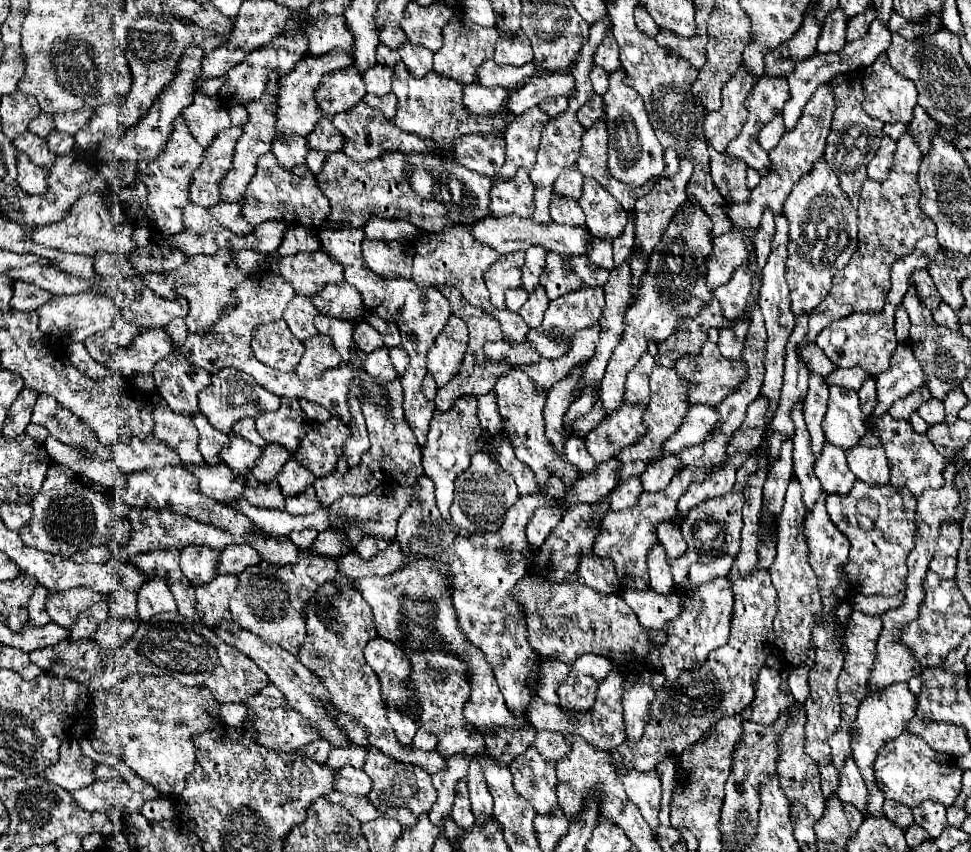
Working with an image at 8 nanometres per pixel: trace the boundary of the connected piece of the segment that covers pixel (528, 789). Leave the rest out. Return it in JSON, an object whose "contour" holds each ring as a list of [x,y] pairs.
{"contour":[[[534,746],[510,762],[516,792],[526,798],[538,814],[550,814],[556,802],[556,764],[546,762]]]}

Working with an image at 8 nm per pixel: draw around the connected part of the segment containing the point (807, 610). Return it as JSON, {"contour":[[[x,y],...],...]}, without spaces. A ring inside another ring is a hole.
{"contour":[[[792,480],[786,492],[786,504],[778,516],[778,546],[774,564],[768,568],[774,588],[778,592],[778,614],[774,618],[774,644],[782,652],[788,666],[798,666],[808,660],[808,654],[816,652],[810,644],[810,630],[816,618],[822,614],[822,598],[818,592],[818,576],[808,562],[806,536],[802,534],[802,518],[806,516],[806,506],[802,504],[802,490],[798,480]]]}

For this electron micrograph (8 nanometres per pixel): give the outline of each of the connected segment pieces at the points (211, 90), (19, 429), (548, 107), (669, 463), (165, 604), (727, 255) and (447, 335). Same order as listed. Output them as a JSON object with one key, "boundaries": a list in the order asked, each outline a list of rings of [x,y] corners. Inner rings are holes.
{"boundaries":[[[[220,76],[220,78],[210,78],[204,82],[204,86],[200,88],[200,92],[208,94],[208,96],[218,96],[218,90],[220,86],[226,82],[226,76]]],[[[24,388],[18,394],[18,398],[10,406],[8,416],[4,420],[4,428],[2,428],[4,438],[16,438],[16,436],[24,434],[24,430],[30,424],[30,414],[32,414],[32,406],[34,406],[36,398],[38,398],[38,394],[34,394],[34,390],[30,390],[30,388]]],[[[552,98],[552,100],[544,100],[544,102],[540,102],[538,104],[538,108],[542,110],[542,112],[546,112],[550,118],[556,118],[558,114],[562,114],[564,110],[566,110],[566,106],[568,106],[568,98]]],[[[664,456],[662,460],[652,462],[640,478],[644,492],[664,490],[670,484],[670,478],[674,476],[674,472],[680,468],[680,464],[682,462],[678,458],[672,458],[672,456]]],[[[150,578],[138,590],[138,616],[140,620],[150,620],[158,612],[174,612],[176,602],[168,590],[164,578]]],[[[734,228],[728,234],[722,234],[714,240],[714,252],[706,262],[708,284],[720,286],[730,282],[732,272],[746,264],[750,258],[750,248],[746,246],[746,236],[742,230]]],[[[450,316],[448,324],[428,352],[428,372],[434,376],[438,386],[448,384],[450,378],[458,372],[466,352],[466,342],[466,324],[458,316]]]]}

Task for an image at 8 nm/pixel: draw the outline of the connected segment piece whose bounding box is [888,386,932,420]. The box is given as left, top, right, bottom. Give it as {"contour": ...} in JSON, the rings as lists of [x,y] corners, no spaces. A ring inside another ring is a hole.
{"contour":[[[922,386],[922,388],[914,390],[912,394],[908,394],[906,398],[900,398],[898,402],[894,402],[894,404],[890,406],[888,414],[890,414],[892,418],[898,418],[898,420],[908,420],[908,418],[910,418],[910,414],[912,414],[912,412],[916,412],[916,410],[918,410],[918,406],[920,406],[922,402],[930,400],[930,398],[932,398],[932,396],[930,396],[928,388],[926,388],[926,386]]]}

